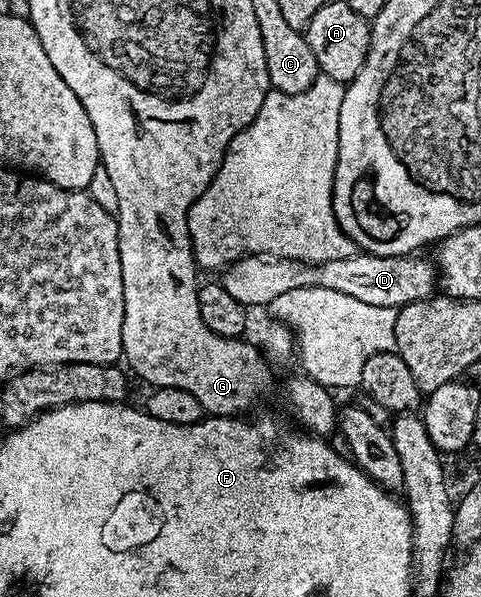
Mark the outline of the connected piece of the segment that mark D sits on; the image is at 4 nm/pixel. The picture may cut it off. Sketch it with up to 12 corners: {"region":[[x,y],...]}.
{"region":[[359,252],[298,262],[248,254],[220,281],[247,308],[344,292],[401,308],[435,293],[435,263]]}

